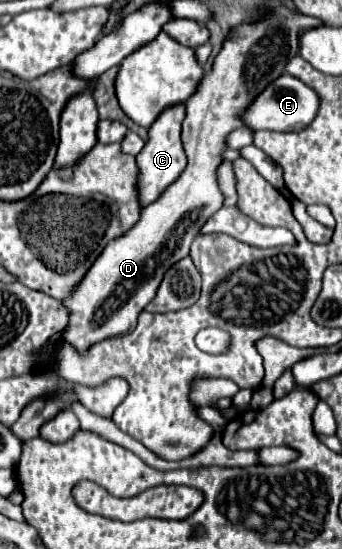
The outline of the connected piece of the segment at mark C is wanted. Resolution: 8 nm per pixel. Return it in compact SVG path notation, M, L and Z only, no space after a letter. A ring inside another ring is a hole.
M177 105L177 107L169 107L165 109L157 121L151 125L149 129L149 141L147 145L141 149L141 153L137 155L137 197L139 197L139 205L147 207L149 203L157 201L159 195L183 173L183 169L187 167L187 157L181 145L181 123L185 119L185 107Z

